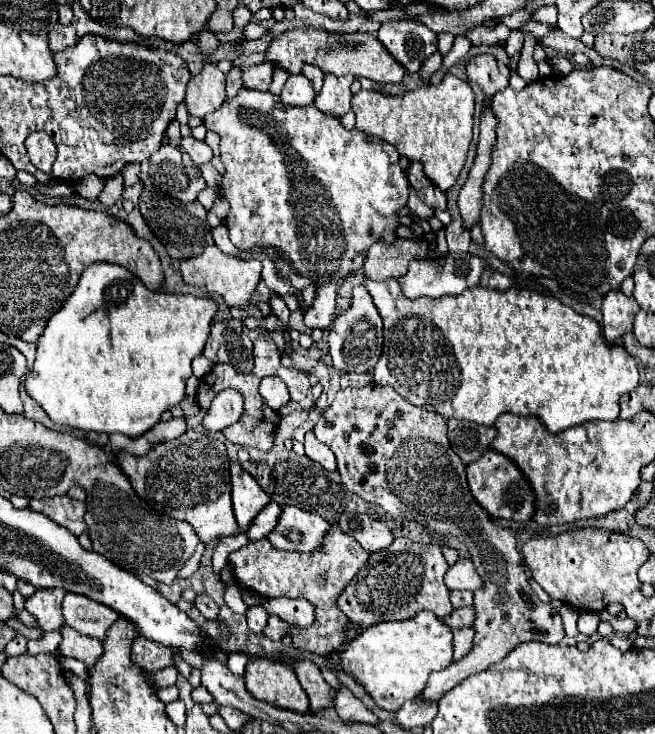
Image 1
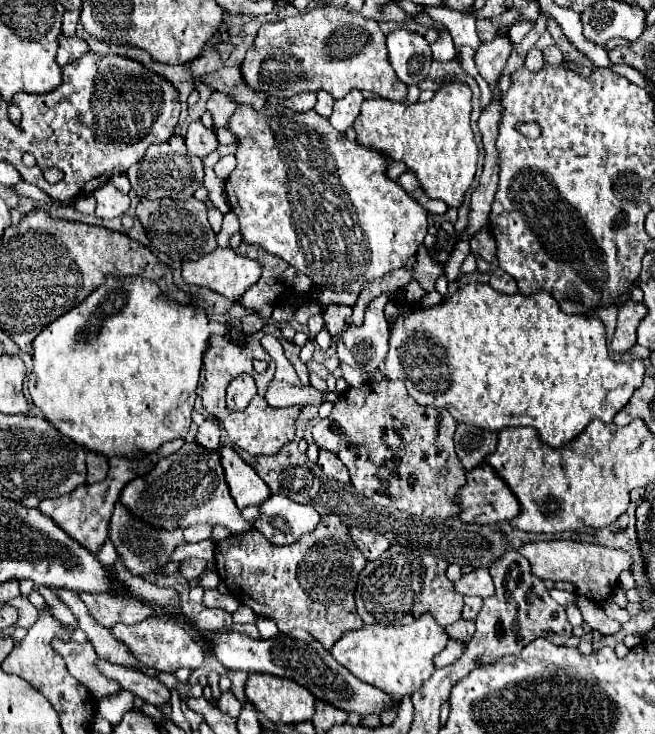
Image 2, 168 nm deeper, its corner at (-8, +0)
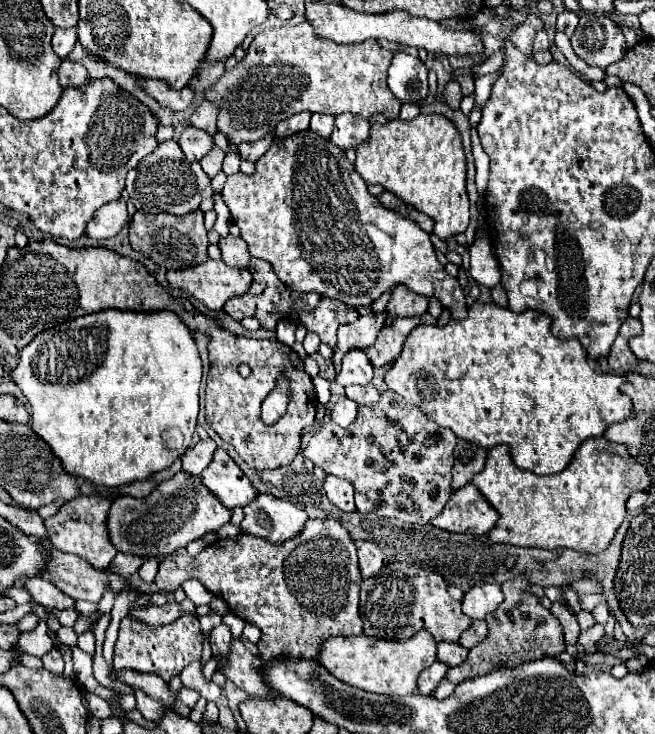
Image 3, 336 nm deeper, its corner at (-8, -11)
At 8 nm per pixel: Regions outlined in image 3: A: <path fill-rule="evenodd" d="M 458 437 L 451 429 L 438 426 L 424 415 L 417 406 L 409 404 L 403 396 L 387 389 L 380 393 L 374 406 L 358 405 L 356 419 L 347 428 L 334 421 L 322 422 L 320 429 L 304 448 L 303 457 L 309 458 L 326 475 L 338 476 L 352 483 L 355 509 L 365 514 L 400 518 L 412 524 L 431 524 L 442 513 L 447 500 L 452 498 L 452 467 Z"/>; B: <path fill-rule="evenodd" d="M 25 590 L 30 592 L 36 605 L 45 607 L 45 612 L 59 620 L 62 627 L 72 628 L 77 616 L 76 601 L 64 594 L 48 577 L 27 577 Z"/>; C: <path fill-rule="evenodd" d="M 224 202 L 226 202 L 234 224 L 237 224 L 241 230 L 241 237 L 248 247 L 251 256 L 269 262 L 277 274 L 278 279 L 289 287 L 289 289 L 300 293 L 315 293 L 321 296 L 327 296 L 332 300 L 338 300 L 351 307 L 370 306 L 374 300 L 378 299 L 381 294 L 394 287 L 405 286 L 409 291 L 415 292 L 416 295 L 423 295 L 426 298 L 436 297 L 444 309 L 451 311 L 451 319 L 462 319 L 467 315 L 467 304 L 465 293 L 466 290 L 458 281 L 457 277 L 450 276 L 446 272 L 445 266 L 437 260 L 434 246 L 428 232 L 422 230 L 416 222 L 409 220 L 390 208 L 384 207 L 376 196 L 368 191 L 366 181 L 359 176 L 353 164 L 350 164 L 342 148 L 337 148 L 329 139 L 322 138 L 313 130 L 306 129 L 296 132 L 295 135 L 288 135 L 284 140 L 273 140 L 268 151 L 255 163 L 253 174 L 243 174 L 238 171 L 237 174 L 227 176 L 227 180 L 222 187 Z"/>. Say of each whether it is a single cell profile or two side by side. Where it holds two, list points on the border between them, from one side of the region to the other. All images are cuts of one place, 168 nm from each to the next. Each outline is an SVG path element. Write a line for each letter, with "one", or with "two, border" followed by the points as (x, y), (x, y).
A: one
B: two, border (45, 607), (69, 607), (76, 611)
C: one

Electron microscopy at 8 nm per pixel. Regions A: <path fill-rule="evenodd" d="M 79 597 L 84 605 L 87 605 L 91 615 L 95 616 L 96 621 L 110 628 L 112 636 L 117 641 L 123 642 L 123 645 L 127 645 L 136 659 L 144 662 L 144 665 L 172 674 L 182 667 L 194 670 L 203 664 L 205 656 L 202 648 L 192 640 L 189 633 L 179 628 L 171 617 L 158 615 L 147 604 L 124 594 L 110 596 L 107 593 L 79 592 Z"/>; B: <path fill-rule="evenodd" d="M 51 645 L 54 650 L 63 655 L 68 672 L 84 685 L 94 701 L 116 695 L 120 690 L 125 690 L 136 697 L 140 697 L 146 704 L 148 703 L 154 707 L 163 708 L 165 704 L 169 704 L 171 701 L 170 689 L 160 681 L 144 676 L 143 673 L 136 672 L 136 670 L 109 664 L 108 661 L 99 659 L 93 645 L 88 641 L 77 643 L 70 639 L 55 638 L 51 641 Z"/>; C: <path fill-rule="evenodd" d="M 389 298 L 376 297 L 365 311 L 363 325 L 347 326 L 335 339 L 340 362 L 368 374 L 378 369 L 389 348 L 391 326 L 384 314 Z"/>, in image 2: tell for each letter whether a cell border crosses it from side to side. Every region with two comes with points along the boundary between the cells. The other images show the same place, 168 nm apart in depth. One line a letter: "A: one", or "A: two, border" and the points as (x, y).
A: two, border (157, 614), (151, 615), (135, 624), (131, 625), (122, 622), (116, 623), (110, 628)
B: two, border (98, 658), (96, 661), (97, 666), (107, 676), (113, 678), (122, 689)
C: one

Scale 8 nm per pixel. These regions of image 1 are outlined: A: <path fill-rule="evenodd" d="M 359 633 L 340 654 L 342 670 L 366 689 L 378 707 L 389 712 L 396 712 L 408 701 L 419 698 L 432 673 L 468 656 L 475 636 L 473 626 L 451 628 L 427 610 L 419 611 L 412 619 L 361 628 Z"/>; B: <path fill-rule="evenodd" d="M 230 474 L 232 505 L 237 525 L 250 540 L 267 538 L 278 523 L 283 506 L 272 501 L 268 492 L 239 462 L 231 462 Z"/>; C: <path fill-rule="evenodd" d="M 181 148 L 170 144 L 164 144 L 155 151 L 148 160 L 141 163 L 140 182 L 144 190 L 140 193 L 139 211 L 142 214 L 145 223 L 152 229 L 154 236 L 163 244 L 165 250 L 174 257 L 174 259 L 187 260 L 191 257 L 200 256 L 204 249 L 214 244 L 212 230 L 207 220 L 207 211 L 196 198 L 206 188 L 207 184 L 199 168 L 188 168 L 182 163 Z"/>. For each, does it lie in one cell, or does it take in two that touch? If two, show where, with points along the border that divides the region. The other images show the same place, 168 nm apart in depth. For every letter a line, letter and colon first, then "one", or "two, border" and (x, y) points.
A: two, border (453, 628), (451, 630), (452, 656), (455, 659)
B: two, border (271, 500), (257, 514), (245, 532)
C: two, border (144, 188), (162, 191), (184, 202), (196, 201)

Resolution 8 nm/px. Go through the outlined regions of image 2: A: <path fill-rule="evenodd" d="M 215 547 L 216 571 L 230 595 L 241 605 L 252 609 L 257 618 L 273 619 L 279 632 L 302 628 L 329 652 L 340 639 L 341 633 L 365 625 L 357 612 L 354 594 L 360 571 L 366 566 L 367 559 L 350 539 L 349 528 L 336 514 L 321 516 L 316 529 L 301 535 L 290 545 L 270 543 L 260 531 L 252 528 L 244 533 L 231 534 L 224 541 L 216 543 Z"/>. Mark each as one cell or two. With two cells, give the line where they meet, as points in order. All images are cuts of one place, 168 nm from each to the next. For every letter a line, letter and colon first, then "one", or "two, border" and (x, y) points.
A: one

